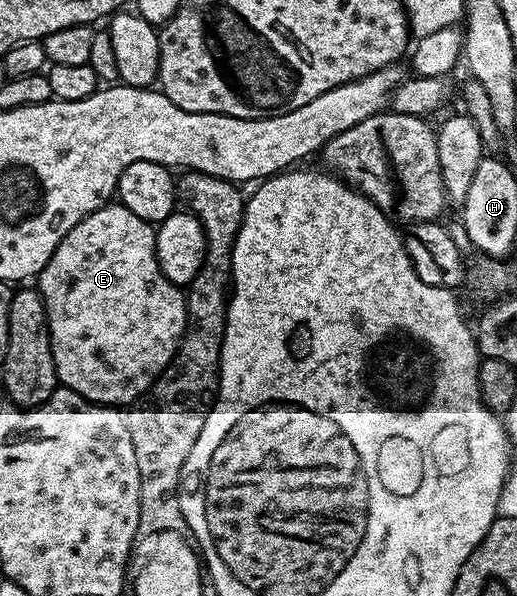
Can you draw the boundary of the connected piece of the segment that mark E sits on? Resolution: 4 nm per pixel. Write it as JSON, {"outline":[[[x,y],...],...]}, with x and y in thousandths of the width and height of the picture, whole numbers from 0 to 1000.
{"outline":[[[219,336],[176,356],[106,416],[99,436],[83,448],[68,468],[70,485],[79,488],[79,500],[87,505],[87,522],[95,539],[95,569],[99,570],[99,591],[106,604],[112,643],[128,654],[143,654],[153,664],[161,664],[172,674],[184,674],[197,681],[242,685],[263,676],[294,649],[300,636],[327,616],[327,607],[342,592],[342,576],[350,572],[350,562],[358,557],[362,539],[362,493],[352,482],[340,480],[323,463],[315,463],[311,445],[304,435],[304,389],[294,372],[269,369],[253,349],[234,344]]]}

